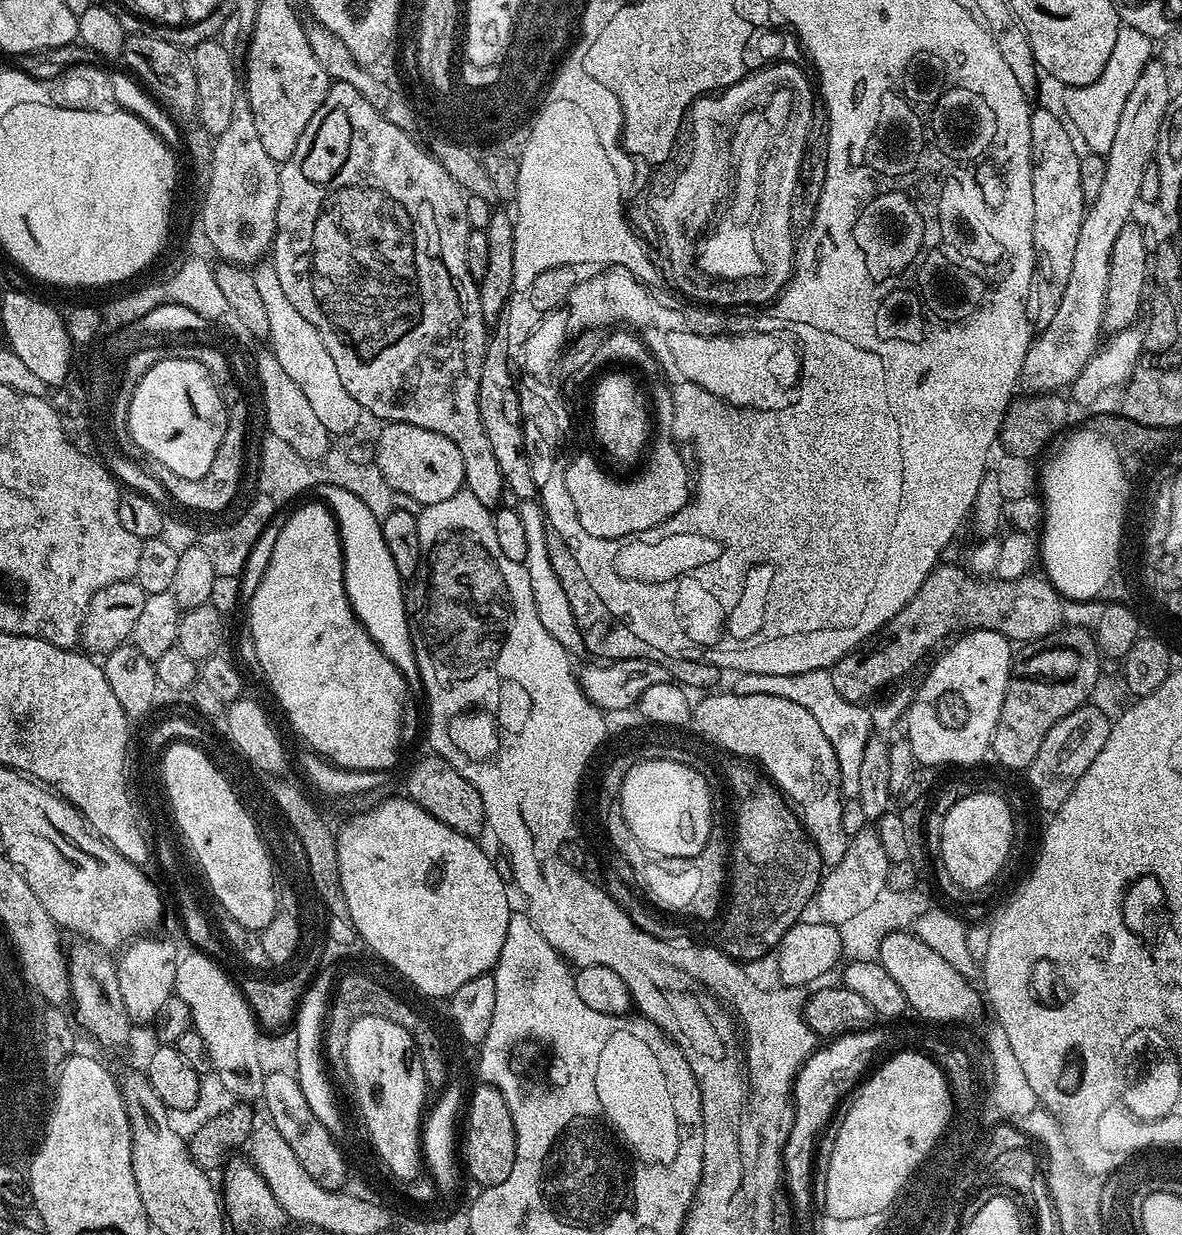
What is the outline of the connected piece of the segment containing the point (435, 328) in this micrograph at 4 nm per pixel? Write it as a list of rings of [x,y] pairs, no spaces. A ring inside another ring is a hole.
[[[333,83],[322,106],[314,110],[314,118],[310,118],[306,130],[302,130],[302,138],[298,138],[294,154],[290,154],[290,158],[280,164],[280,197],[276,236],[270,249],[270,267],[278,274],[278,282],[282,282],[286,298],[290,298],[290,303],[298,309],[298,314],[302,314],[302,318],[306,318],[306,322],[310,322],[310,326],[322,334],[322,342],[326,350],[330,350],[330,358],[334,358],[334,366],[338,366],[338,378],[342,378],[342,386],[346,386],[350,398],[357,400],[363,411],[374,414],[381,422],[422,426],[422,430],[434,430],[434,434],[450,438],[464,459],[464,488],[474,494],[482,506],[492,510],[500,503],[504,479],[502,470],[498,470],[498,462],[494,459],[494,450],[490,450],[490,438],[486,438],[478,406],[478,386],[490,332],[484,323],[478,282],[470,274],[466,262],[466,242],[470,231],[466,218],[466,192],[431,151],[423,148],[423,152],[414,141],[416,140],[407,132],[386,122],[381,114],[376,113],[358,90],[350,85]],[[302,148],[308,148],[308,176],[302,176]],[[302,178],[308,182],[304,184]]]

